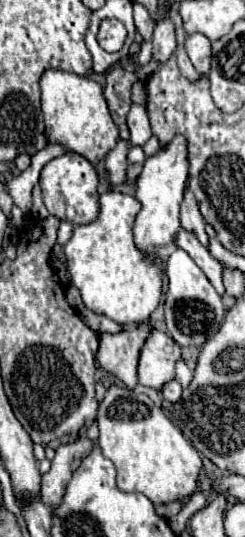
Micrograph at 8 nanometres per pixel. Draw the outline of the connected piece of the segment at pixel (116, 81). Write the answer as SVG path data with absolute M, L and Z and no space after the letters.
M113 67L107 73L105 87L103 87L111 117L117 123L117 127L121 129L121 139L125 139L125 141L129 141L129 129L125 125L125 117L131 107L131 85L135 81L137 81L137 77L131 71L121 69L121 67Z

